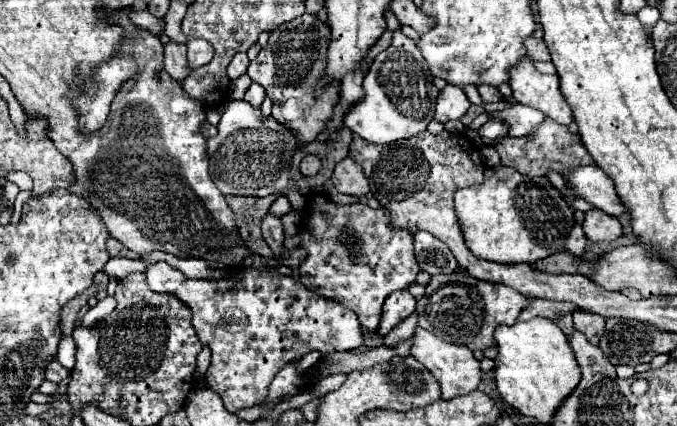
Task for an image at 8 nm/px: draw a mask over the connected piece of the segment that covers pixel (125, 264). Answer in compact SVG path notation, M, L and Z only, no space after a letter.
M110 258L106 268L110 278L126 278L132 272L144 272L146 270L146 262L144 260L128 260L128 258Z

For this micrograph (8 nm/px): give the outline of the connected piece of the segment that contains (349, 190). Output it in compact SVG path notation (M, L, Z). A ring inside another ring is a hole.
M346 158L342 160L332 174L332 184L338 192L342 194L352 194L352 196L366 196L368 194L368 180L362 172L362 166L356 164L354 160Z

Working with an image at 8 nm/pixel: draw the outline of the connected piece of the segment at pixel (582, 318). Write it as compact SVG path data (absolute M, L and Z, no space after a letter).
M578 310L578 312L574 312L574 328L578 332L582 332L590 340L590 344L598 346L602 334L604 334L604 318L598 314L592 314L592 312Z

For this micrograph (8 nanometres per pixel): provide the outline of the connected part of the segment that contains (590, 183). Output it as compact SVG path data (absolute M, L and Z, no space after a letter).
M598 166L576 168L574 172L570 172L568 180L572 184L572 190L590 204L594 204L598 210L616 218L628 212L620 196L616 194L612 180Z

